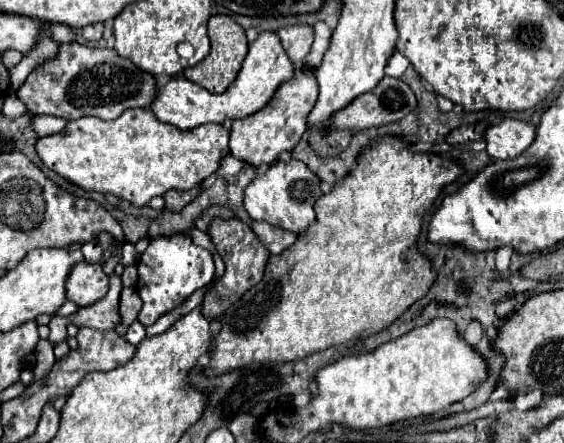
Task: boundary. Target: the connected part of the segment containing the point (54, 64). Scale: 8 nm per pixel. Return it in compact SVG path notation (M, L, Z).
M62 43L60 53L28 75L18 89L18 97L32 115L54 115L66 121L84 115L116 119L130 107L148 107L156 97L154 75L138 69L130 59L120 57L114 49L88 47L82 43Z

